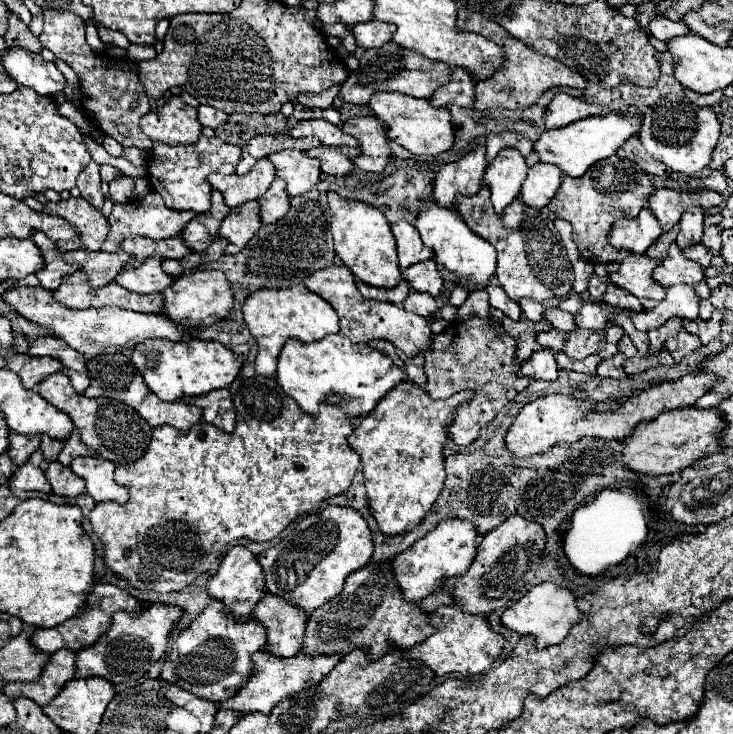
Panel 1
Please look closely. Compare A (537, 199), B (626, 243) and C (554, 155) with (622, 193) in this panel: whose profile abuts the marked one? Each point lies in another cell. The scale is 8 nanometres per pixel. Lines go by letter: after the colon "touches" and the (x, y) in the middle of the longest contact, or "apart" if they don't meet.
A: touches (556, 192)
B: touches (612, 226)
C: touches (588, 168)

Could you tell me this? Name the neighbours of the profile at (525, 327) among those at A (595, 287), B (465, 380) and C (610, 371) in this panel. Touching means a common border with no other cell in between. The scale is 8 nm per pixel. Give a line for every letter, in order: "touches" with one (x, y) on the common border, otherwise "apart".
A: apart
B: touches (515, 342)
C: apart

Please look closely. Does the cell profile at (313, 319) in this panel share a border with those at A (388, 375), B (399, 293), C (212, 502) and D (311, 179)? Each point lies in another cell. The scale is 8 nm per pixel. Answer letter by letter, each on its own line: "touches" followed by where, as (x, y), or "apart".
A: touches (302, 343)
B: apart
C: touches (264, 376)
D: apart

